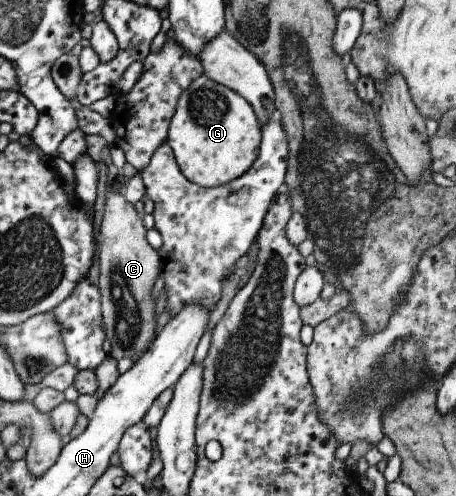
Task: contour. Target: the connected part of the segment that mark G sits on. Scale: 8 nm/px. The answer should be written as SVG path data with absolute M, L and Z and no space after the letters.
M204 72L179 93L173 116L168 124L165 144L171 149L176 167L192 183L200 187L218 187L241 176L255 160L260 130L250 106L237 93L209 80Z

